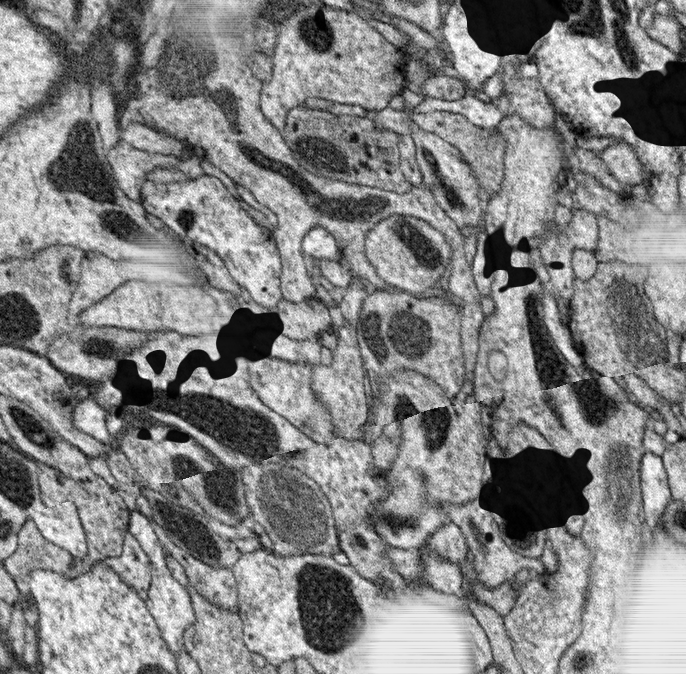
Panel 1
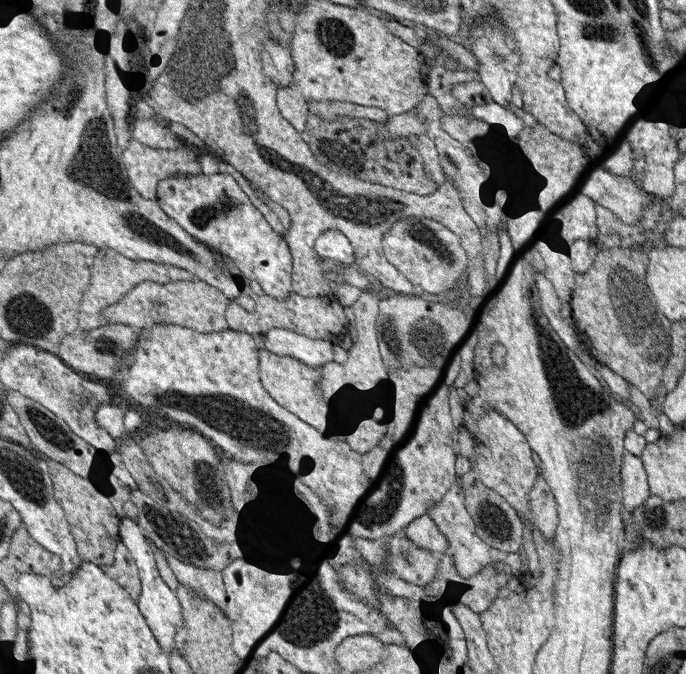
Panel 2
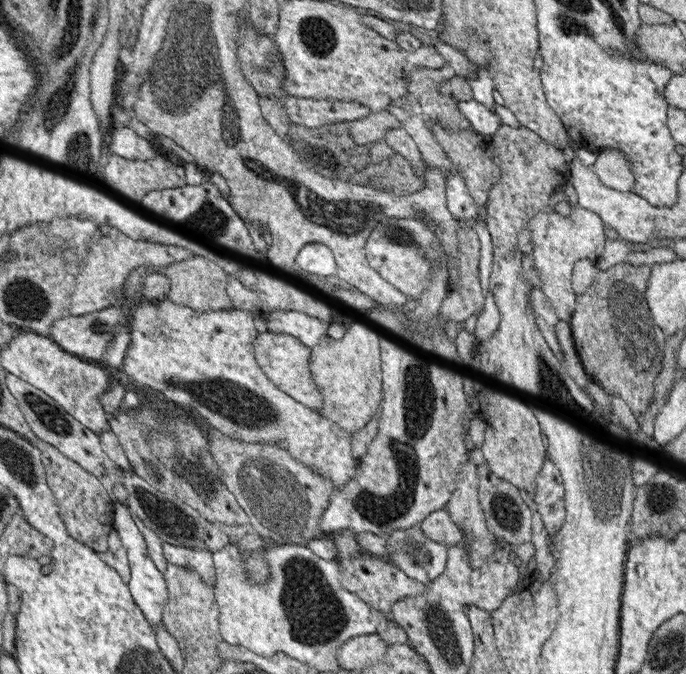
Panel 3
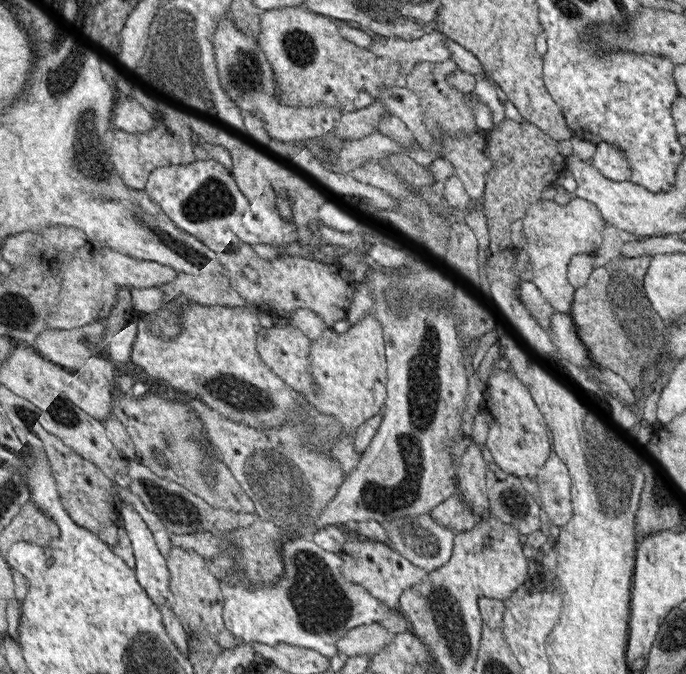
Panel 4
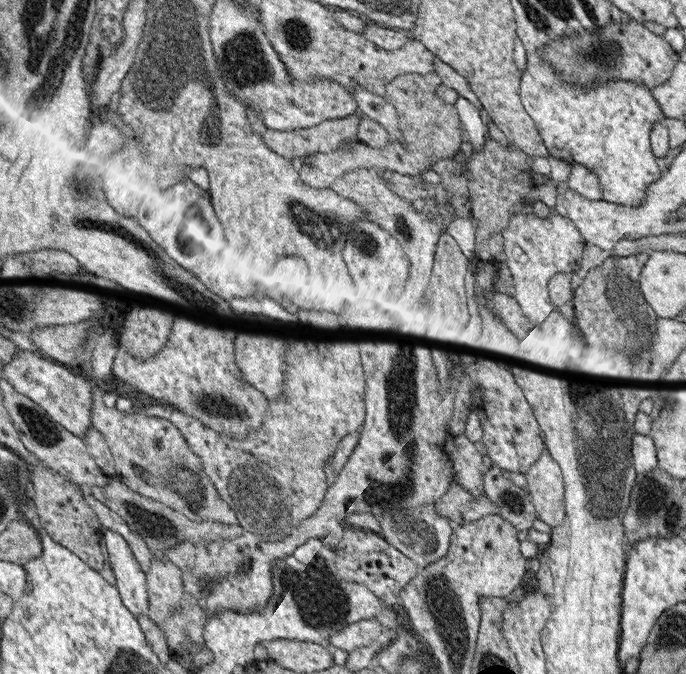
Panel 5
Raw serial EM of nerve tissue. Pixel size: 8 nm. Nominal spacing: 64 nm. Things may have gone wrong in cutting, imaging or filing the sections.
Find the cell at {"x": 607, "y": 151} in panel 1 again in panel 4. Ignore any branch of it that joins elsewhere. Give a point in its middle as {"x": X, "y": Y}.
{"x": 608, "y": 158}

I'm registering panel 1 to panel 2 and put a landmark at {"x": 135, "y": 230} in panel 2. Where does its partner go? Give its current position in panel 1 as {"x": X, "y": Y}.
{"x": 117, "y": 229}

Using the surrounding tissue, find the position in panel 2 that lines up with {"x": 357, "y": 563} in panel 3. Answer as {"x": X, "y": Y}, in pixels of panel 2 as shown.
{"x": 344, "y": 563}

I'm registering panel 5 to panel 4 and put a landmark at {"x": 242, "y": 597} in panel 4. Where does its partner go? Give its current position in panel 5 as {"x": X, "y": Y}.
{"x": 228, "y": 616}

